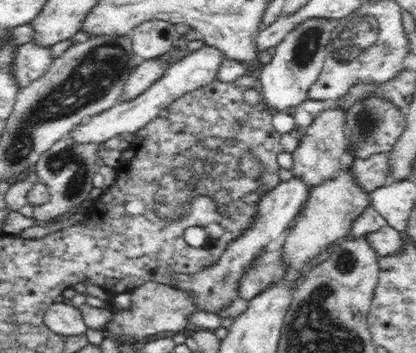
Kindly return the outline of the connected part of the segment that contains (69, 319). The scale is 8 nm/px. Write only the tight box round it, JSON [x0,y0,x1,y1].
[43,302,87,336]

